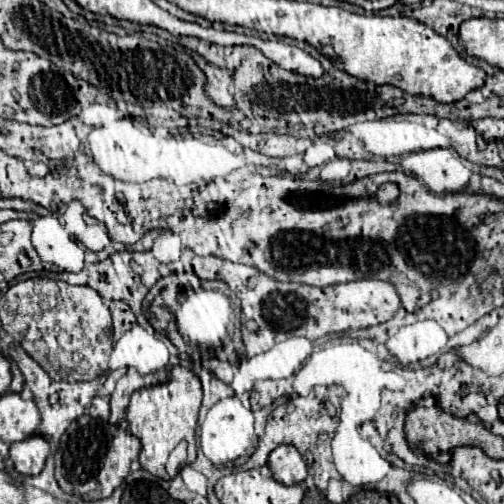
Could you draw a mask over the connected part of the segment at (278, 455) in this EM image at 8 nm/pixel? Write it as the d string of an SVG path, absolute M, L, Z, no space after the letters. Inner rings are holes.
M280 444L278 448L274 448L270 452L268 466L270 466L274 480L278 480L286 486L298 484L306 478L306 464L304 464L300 452L292 444Z

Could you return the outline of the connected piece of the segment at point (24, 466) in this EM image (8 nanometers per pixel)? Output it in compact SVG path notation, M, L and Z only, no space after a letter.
M38 434L28 436L10 446L10 458L14 462L14 468L26 476L38 476L44 468L48 454L50 454L50 446Z

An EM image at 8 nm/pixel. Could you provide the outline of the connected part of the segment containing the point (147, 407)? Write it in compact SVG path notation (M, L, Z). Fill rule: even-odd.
M172 366L168 380L156 386L148 386L142 390L136 390L130 398L130 406L126 410L126 420L128 420L128 432L134 434L142 442L140 450L140 464L144 470L150 474L168 480L170 476L164 470L164 464L170 456L170 452L178 446L178 442L186 440L188 442L188 458L186 464L192 464L196 460L196 424L198 424L198 410L202 402L202 384L196 372L192 372L186 366Z

